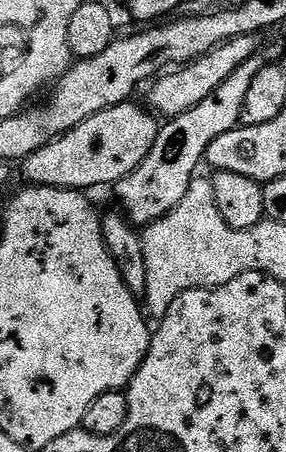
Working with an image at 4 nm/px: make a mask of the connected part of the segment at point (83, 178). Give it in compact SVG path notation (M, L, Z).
M130 100L107 108L31 152L19 166L26 178L24 181L35 186L90 192L96 186L112 187L123 180L123 176L135 172L135 168L143 164L147 152L151 152L159 129L158 119L144 105L136 106L135 103Z

